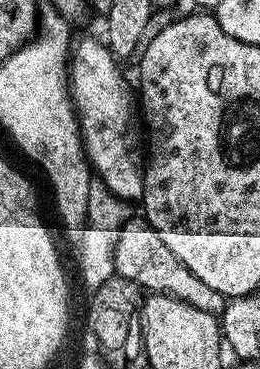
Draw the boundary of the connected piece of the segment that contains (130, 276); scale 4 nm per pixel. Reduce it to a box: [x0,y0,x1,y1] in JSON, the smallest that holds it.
[115,217,225,316]

